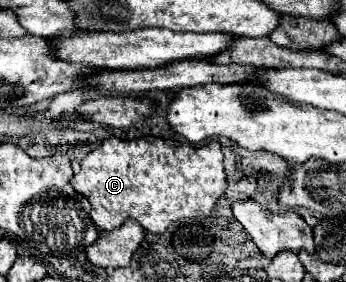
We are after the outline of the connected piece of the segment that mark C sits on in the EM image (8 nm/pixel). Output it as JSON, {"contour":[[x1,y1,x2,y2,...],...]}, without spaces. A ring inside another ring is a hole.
{"contour":[[112,136,82,160,82,170,72,176,72,186,90,200,90,216,100,230,114,230,126,218,134,218,144,230,162,234,180,218,212,212,228,186,222,160,218,142,194,146,172,144,166,138,120,140]]}

